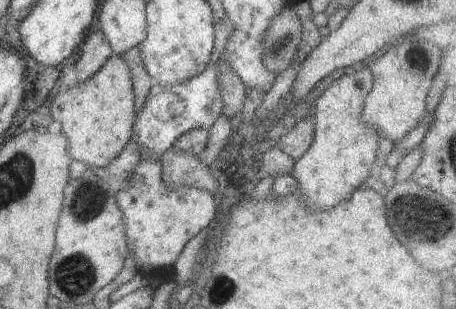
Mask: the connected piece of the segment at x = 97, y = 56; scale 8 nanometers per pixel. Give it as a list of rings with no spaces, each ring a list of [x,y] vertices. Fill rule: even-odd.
[[[95,27],[87,34],[82,46],[82,54],[76,62],[76,84],[88,80],[98,72],[113,54],[106,34],[99,27]]]

